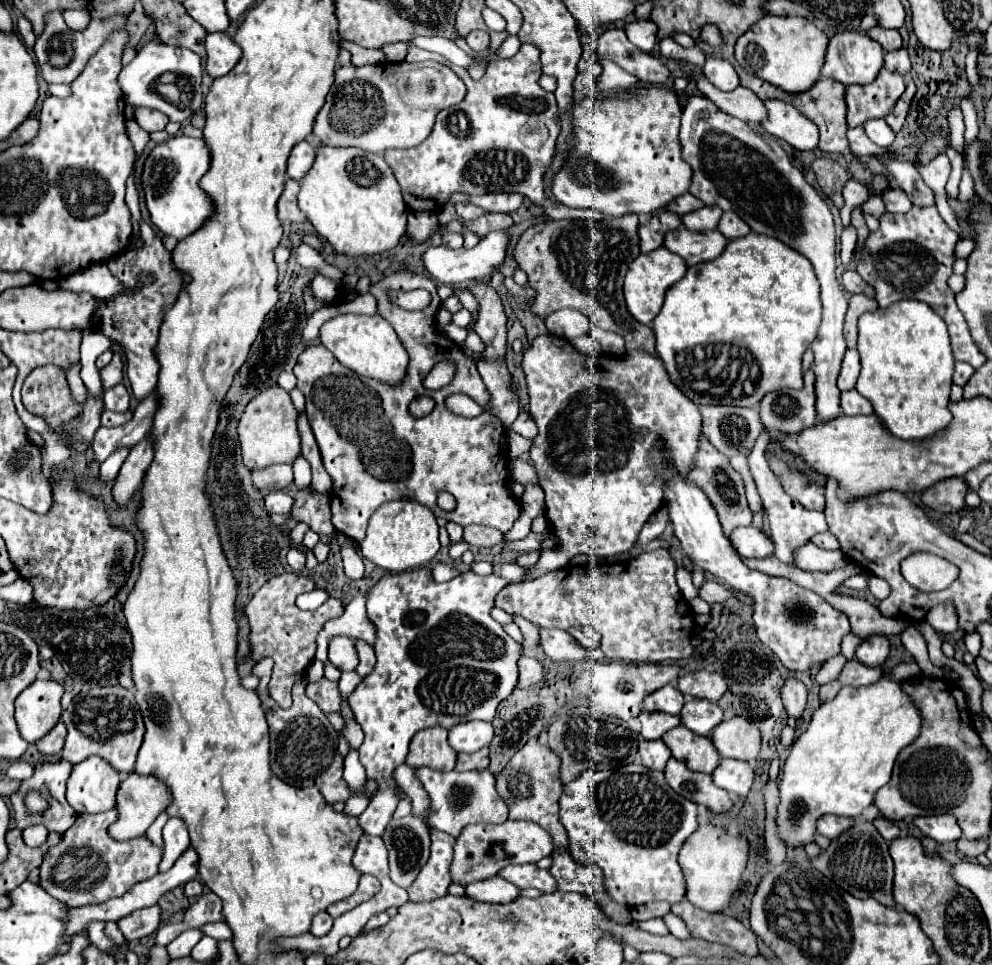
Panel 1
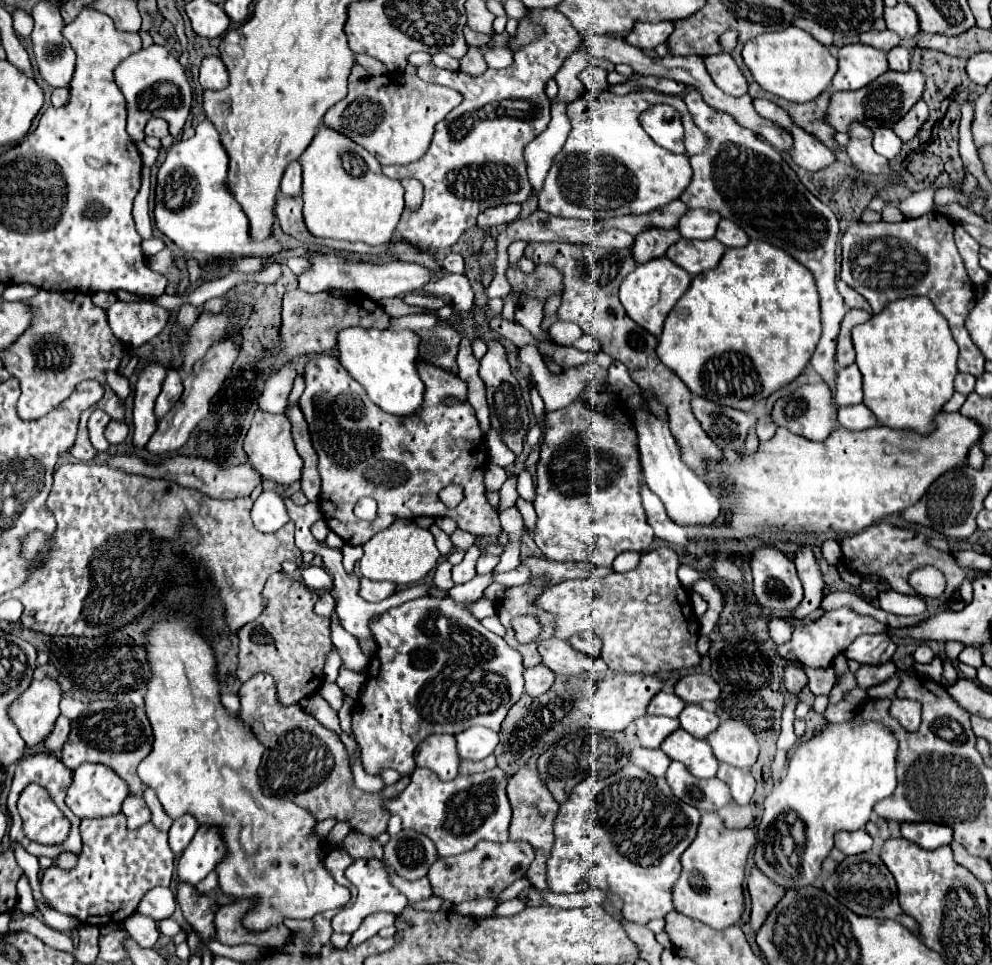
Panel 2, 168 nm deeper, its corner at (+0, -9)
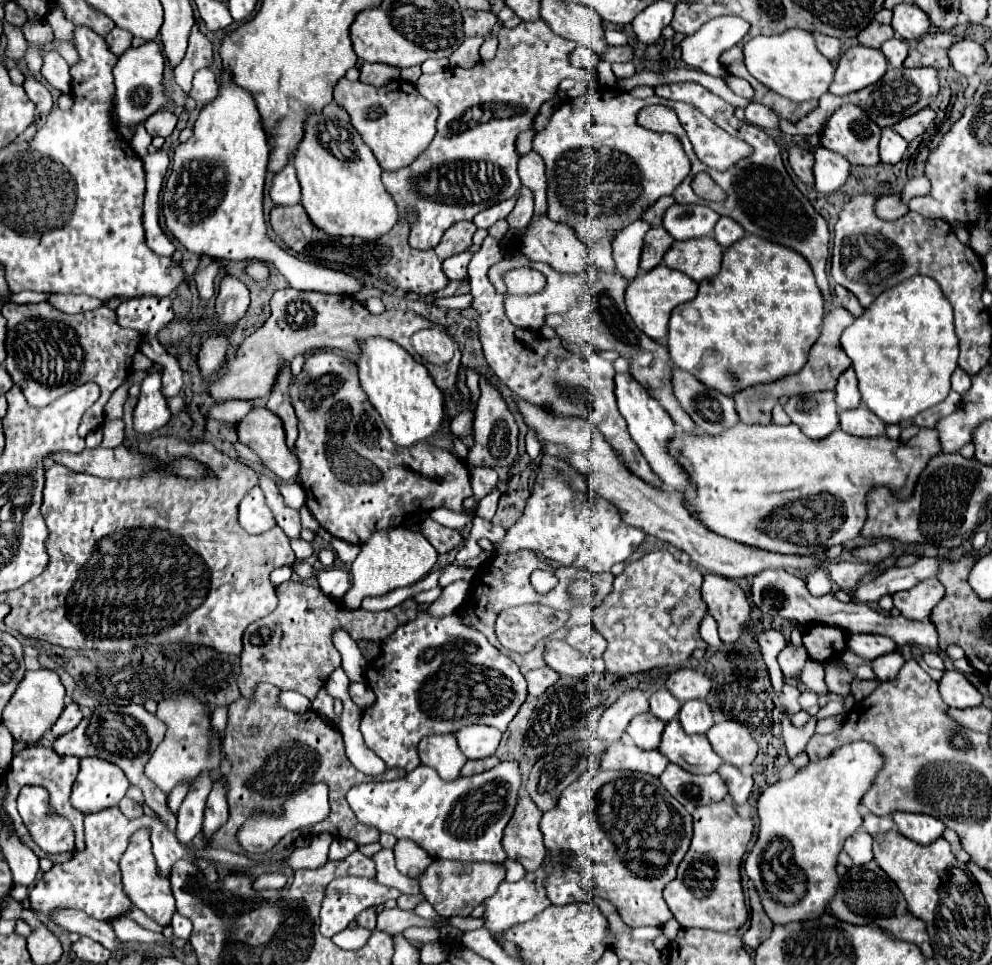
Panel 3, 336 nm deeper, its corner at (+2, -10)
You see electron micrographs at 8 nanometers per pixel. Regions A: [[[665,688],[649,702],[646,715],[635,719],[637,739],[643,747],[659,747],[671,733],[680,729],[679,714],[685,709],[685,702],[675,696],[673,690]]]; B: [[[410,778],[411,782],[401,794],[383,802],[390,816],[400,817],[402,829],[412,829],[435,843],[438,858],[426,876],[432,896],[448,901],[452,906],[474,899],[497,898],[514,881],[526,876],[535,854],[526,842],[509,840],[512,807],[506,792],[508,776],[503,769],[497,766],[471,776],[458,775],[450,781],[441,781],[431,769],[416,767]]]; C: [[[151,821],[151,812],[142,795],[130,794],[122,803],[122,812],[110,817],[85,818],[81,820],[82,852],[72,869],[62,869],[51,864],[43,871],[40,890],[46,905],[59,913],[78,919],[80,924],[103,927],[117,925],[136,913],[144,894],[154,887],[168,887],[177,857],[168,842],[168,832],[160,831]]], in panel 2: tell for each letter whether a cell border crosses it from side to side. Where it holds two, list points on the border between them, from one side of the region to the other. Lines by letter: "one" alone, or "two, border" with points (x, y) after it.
A: two, border (646, 714), (662, 715), (677, 718)
B: two, border (508, 840), (503, 842), (480, 840), (469, 850), (438, 858)
C: two, border (122, 811), (126, 819), (126, 825), (129, 828), (134, 829), (141, 824), (149, 822)

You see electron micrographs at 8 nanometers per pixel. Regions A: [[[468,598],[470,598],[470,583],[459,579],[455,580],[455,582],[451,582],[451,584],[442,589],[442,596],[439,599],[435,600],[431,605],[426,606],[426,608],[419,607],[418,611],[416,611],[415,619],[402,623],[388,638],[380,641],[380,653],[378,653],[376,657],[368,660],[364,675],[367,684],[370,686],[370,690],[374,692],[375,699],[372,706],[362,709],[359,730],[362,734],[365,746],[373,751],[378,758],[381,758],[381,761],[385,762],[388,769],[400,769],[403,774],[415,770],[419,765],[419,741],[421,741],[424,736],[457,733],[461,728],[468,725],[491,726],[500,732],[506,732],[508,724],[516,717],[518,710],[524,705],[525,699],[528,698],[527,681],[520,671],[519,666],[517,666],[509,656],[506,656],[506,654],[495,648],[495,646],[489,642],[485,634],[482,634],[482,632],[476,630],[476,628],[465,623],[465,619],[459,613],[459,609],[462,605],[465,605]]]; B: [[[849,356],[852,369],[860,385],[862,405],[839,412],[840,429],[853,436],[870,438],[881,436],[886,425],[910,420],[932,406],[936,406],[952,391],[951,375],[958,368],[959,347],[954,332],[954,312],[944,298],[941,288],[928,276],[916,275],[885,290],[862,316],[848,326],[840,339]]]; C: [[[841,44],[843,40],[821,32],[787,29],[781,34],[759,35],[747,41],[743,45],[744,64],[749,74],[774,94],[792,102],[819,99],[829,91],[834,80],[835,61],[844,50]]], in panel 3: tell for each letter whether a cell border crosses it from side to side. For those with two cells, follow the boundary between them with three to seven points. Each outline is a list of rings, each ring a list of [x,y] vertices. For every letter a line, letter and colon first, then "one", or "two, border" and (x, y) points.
A: two, border (426, 607), (436, 615), (449, 613), (454, 610), (458, 611)
B: two, border (862, 404), (874, 414), (885, 425)
C: two, border (812, 33), (816, 47), (834, 62)

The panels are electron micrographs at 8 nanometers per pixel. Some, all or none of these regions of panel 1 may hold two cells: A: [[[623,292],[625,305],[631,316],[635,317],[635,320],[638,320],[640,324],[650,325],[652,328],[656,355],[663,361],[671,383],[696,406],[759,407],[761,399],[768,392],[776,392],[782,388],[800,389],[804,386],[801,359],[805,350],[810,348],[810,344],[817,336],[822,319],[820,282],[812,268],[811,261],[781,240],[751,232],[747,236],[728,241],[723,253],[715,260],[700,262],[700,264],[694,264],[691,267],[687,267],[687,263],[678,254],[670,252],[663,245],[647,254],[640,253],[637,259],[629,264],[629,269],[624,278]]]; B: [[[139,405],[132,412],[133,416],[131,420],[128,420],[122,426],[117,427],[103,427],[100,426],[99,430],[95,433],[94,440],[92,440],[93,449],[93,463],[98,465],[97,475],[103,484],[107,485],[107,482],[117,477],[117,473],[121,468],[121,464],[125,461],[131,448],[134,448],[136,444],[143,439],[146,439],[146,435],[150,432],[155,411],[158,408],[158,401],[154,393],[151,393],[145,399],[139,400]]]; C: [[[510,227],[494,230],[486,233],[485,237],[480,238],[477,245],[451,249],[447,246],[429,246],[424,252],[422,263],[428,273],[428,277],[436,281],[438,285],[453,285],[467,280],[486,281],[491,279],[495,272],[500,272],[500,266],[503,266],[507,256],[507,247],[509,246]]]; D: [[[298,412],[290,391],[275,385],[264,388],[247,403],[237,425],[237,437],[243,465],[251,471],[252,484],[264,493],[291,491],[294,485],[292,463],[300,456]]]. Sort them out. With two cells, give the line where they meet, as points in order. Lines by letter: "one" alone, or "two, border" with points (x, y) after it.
A: two, border (688, 267), (682, 278), (678, 279), (665, 292), (661, 307), (651, 321), (651, 325)
B: two, border (129, 449), (125, 447), (117, 448), (98, 465)
C: one
D: two, border (291, 465), (288, 463), (275, 463), (251, 471)

